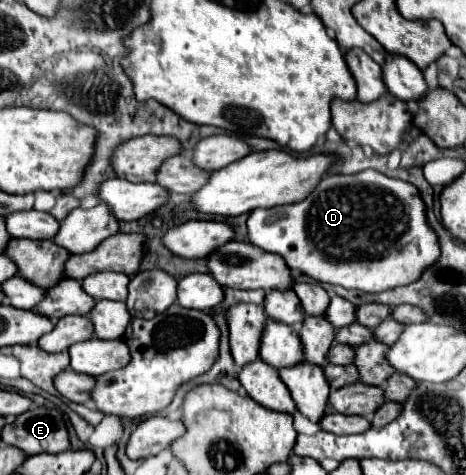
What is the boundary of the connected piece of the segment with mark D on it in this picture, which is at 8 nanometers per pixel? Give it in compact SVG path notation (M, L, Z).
M374 169L356 175L328 175L306 199L284 207L256 209L246 225L250 243L282 255L290 269L320 283L366 293L416 281L422 269L440 255L418 189Z

